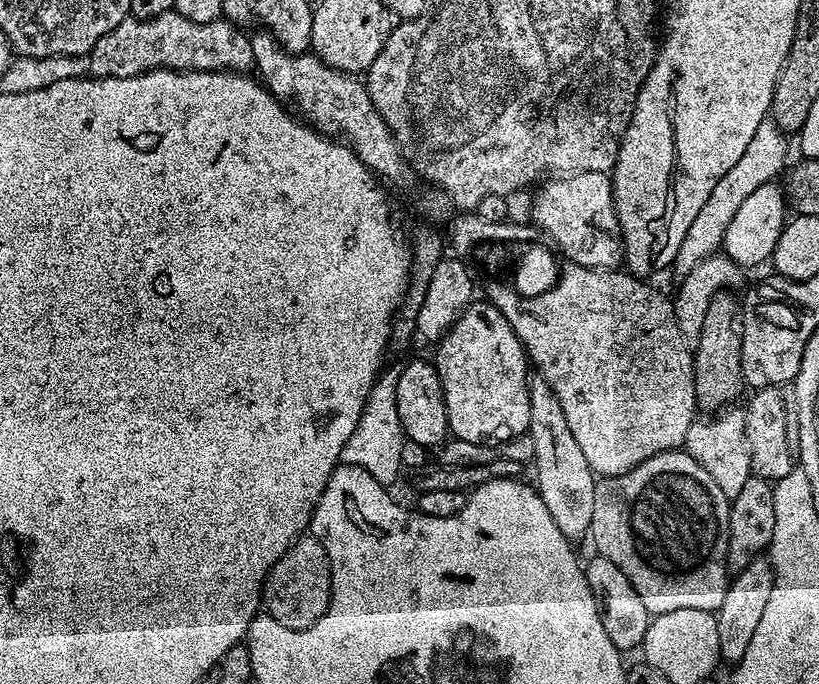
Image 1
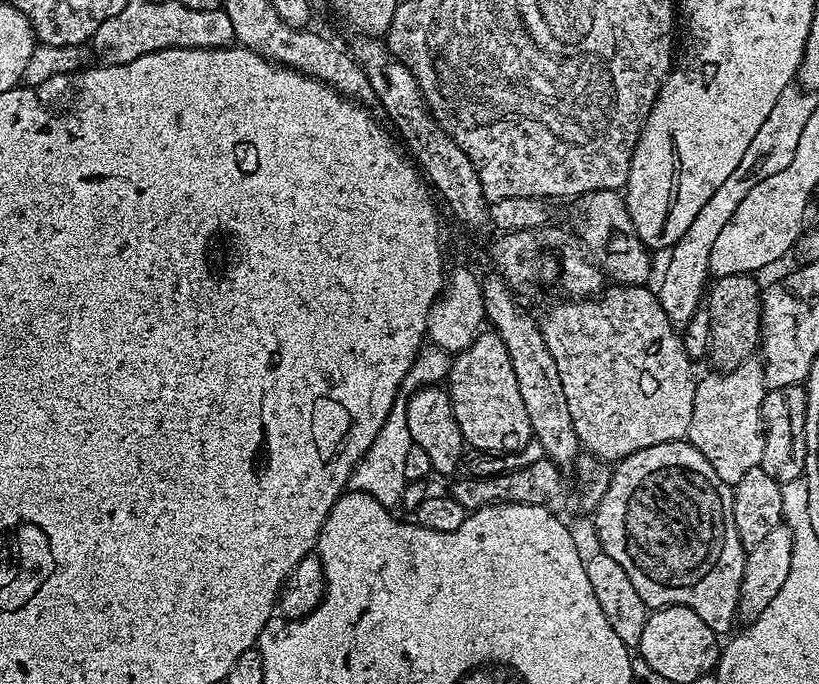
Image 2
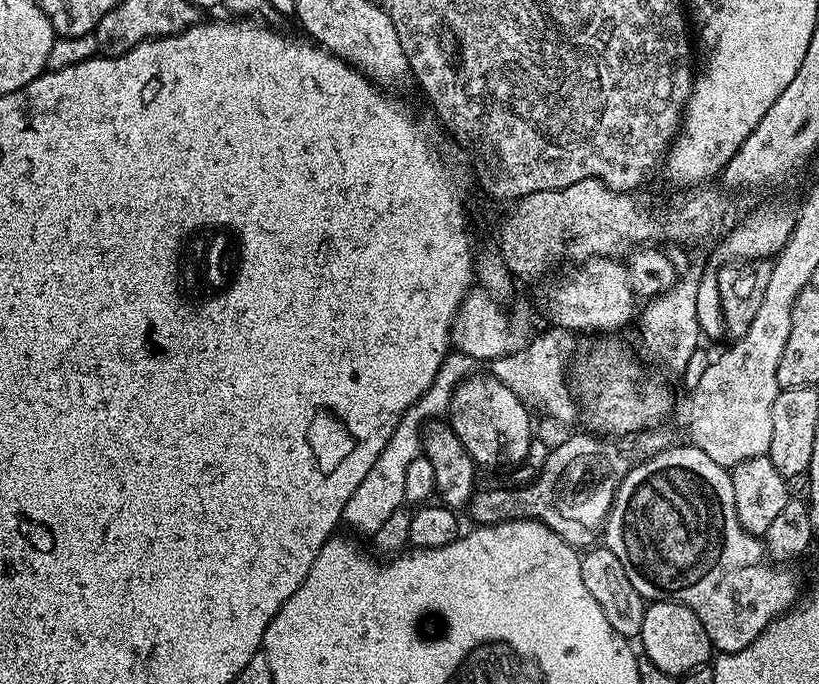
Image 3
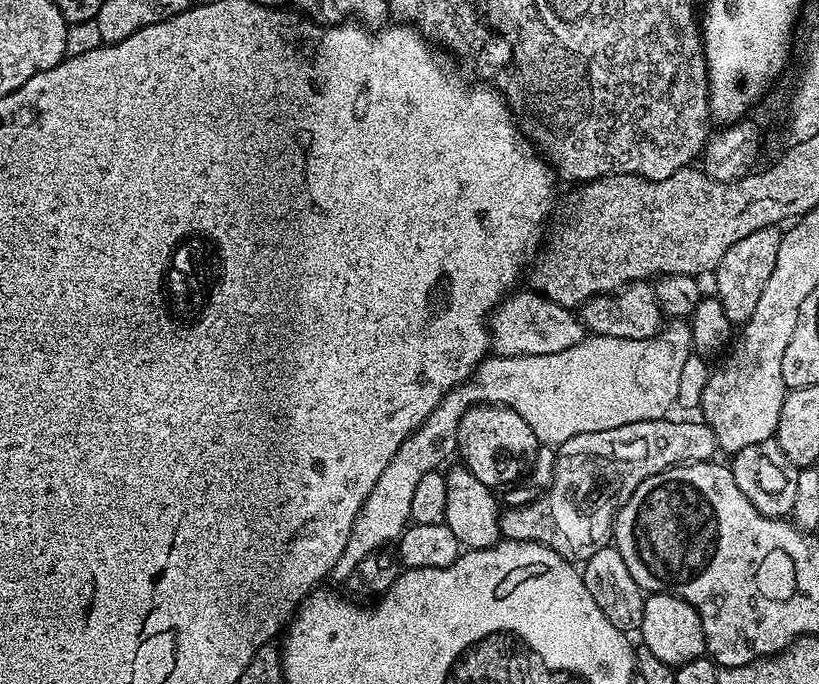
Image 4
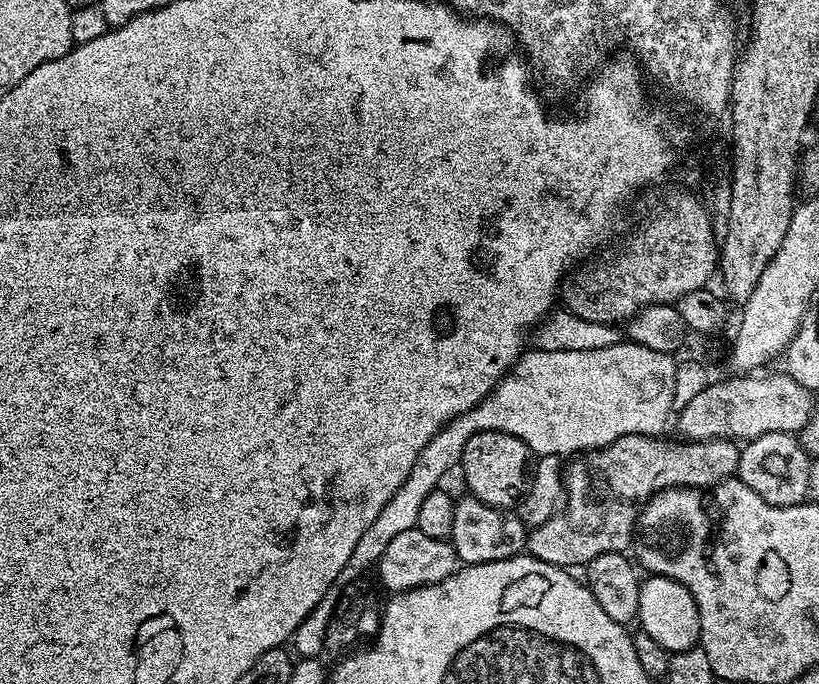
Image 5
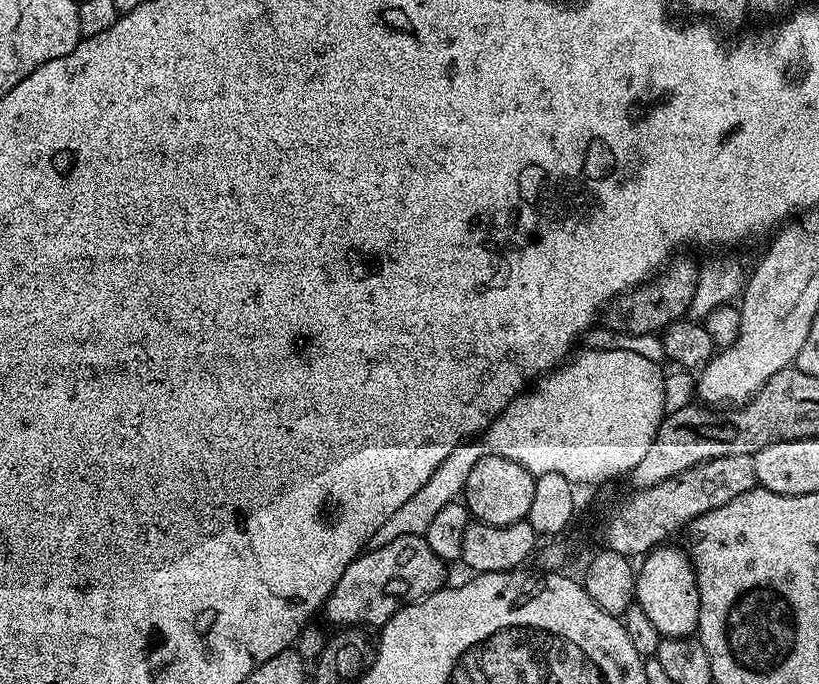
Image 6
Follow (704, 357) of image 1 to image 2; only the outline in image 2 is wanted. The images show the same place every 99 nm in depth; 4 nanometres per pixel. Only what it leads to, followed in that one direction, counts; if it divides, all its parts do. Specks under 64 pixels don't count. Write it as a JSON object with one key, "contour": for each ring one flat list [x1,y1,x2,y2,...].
{"contour":[[726,274,715,277,706,292,706,315,710,322,710,360,722,372,737,368,751,359,760,343,760,297,762,284,752,274]]}

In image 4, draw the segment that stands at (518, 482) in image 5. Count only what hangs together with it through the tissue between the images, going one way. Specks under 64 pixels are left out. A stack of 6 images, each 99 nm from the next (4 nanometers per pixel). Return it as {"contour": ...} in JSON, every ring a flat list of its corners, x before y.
{"contour":[[481,404,471,408,462,414,458,422,458,438,456,439,456,452,461,456,463,467,478,478,488,488,500,490,503,484,512,484,520,475,527,473,531,469,533,462,536,460,536,449,538,441,534,438,534,430,526,426,526,418,518,418,514,410,504,407,503,404]]}

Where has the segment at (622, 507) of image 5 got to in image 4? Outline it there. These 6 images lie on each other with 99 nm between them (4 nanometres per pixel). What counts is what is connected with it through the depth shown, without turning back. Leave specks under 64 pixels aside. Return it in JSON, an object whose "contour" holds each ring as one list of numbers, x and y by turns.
{"contour":[[647,420,630,422,626,426,614,426,614,430,598,430,590,434,578,434,556,448,556,461,551,486,539,493,529,504,500,512,500,534,505,540,529,540,554,550,563,560,583,562,598,550,609,547,614,536,614,525,620,507,634,494,634,490,646,478,676,464,708,462,717,455,714,434,707,424,696,420]]}

